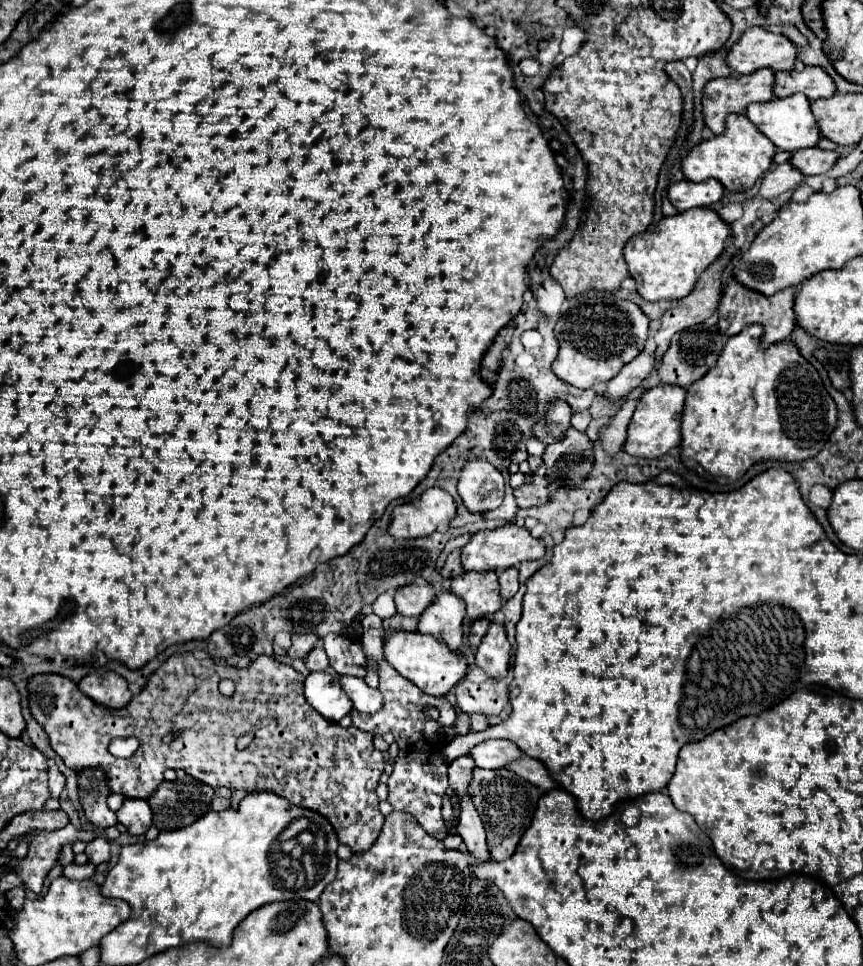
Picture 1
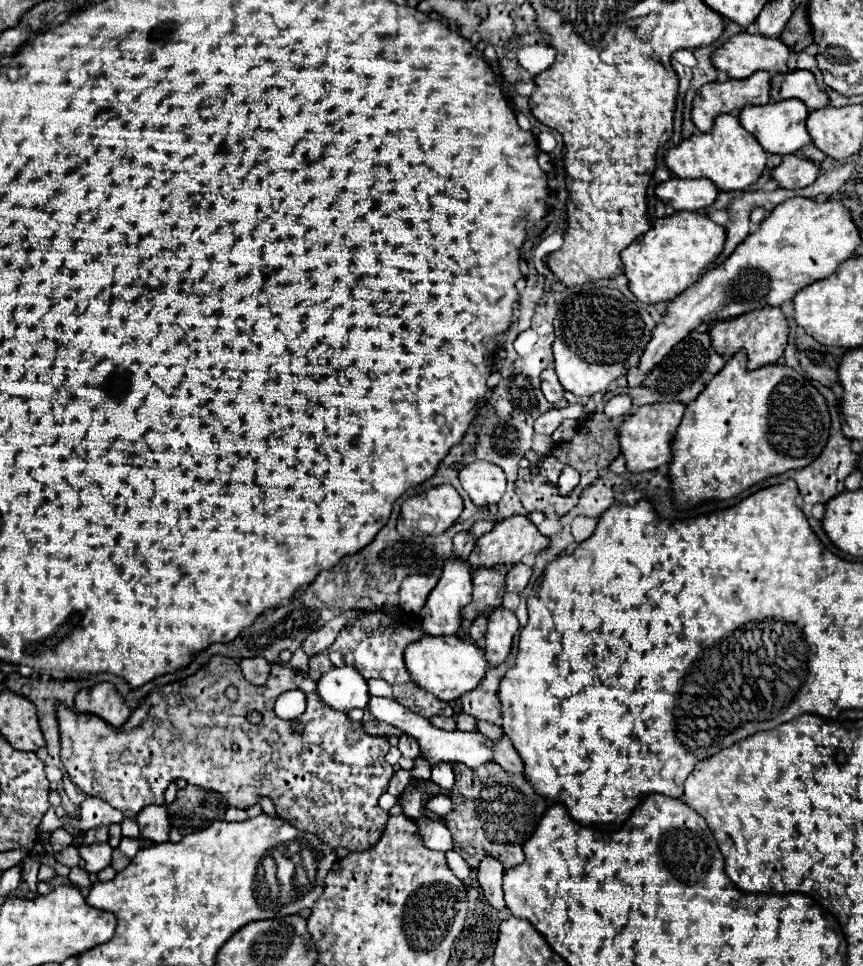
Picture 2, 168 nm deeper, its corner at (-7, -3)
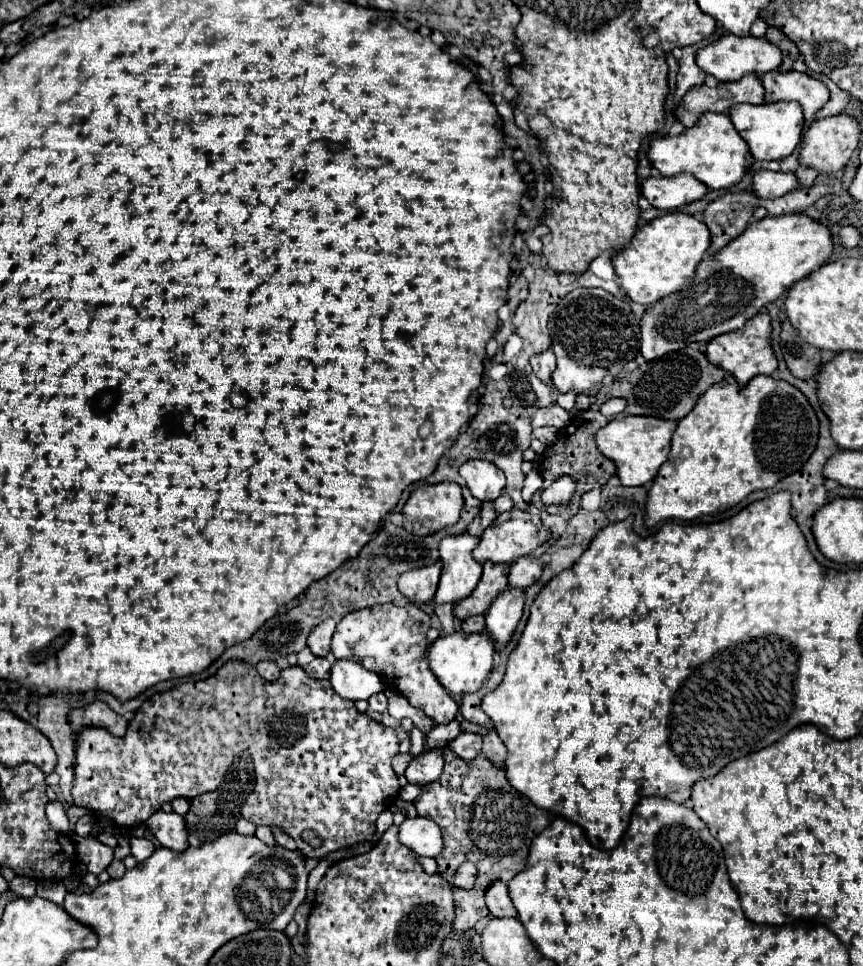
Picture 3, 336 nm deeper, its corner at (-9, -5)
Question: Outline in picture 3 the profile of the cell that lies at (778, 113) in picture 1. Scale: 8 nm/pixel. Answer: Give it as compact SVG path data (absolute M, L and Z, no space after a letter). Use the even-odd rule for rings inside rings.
M772 102L772 104L760 104L760 106L738 104L730 108L728 116L756 160L782 160L790 156L800 144L802 128L804 128L804 116L802 116L800 104L794 104L794 102Z

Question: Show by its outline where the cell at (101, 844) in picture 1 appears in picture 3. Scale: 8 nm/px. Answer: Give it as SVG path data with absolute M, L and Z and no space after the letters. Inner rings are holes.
M72 836L74 844L76 844L76 852L78 852L78 858L86 864L88 872L92 874L100 874L102 870L106 870L110 866L110 862L114 860L114 850L110 846L104 846L100 840L92 838L92 836Z

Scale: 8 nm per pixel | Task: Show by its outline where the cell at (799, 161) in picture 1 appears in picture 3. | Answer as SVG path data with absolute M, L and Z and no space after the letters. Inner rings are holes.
M758 170L752 180L752 194L758 198L778 198L798 188L798 180L790 172Z

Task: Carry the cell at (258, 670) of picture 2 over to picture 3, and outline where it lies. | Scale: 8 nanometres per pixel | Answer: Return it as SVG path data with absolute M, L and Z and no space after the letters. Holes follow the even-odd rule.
M264 660L264 662L258 662L256 664L256 670L258 670L258 674L260 676L264 676L264 680L278 680L278 676L280 676L280 668L274 664L274 662L270 662L270 660Z

